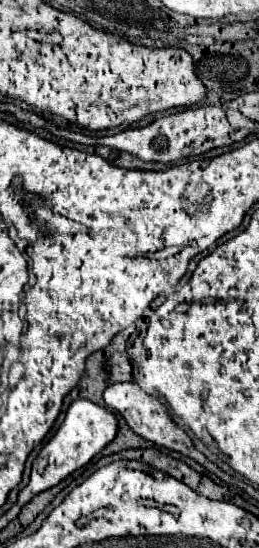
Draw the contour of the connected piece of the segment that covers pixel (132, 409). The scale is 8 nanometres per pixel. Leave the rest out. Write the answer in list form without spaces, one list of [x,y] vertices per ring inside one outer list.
[[[114,383],[114,385],[110,385],[110,387],[104,391],[104,403],[106,403],[110,409],[118,411],[118,413],[126,419],[128,427],[130,427],[136,435],[140,435],[140,437],[144,437],[144,439],[148,439],[148,441],[152,441],[152,443],[156,443],[156,445],[160,445],[160,447],[174,449],[174,451],[178,451],[178,453],[182,453],[182,455],[186,455],[186,457],[192,457],[192,459],[196,459],[196,461],[202,463],[202,453],[194,447],[194,443],[192,443],[192,439],[188,437],[188,433],[182,431],[182,429],[170,419],[168,409],[166,409],[156,397],[148,395],[140,385],[136,385],[136,383]]]

